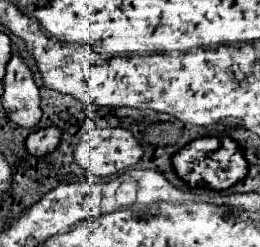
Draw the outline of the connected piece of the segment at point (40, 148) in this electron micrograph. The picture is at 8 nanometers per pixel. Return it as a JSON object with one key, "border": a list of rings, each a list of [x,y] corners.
{"border":[[[54,125],[46,127],[46,129],[40,129],[40,131],[34,131],[32,135],[28,135],[26,139],[26,149],[32,153],[32,155],[46,155],[50,151],[56,149],[56,145],[60,143],[60,137],[62,137],[62,131]]]}

